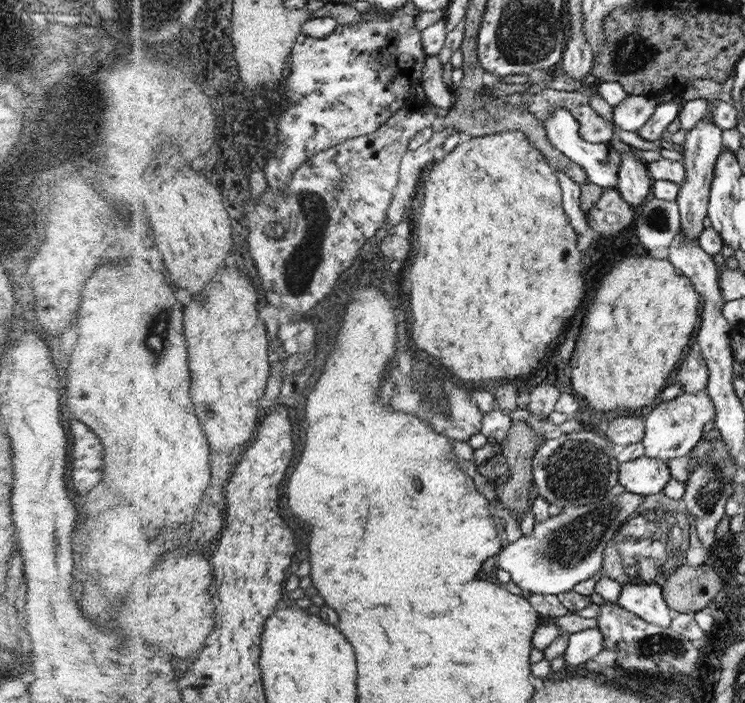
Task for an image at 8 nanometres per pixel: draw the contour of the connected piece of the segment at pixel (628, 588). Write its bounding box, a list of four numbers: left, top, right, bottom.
[617,583,674,628]

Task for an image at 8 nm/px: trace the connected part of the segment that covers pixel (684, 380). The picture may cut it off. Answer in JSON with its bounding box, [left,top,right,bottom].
[676,344,709,394]

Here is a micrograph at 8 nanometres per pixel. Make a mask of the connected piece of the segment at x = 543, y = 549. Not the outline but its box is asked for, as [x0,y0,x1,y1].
[496,492,642,595]

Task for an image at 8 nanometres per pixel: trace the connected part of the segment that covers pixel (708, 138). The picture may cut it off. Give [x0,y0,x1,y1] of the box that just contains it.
[675,117,725,239]

